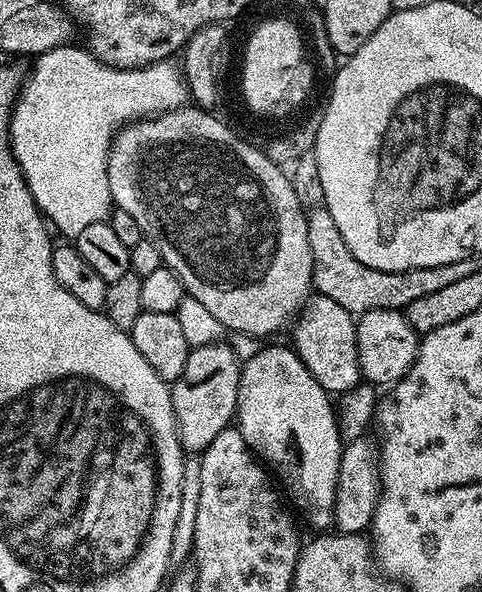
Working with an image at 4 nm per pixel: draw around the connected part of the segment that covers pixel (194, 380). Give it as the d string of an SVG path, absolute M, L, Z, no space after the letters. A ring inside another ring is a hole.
M226 342L190 349L184 374L180 374L180 378L173 381L170 390L178 437L187 453L204 453L216 434L231 427L238 411L241 377L240 359L238 360L237 354Z

